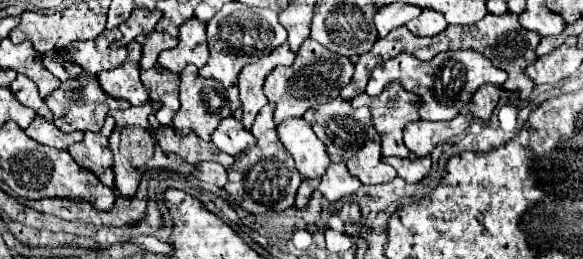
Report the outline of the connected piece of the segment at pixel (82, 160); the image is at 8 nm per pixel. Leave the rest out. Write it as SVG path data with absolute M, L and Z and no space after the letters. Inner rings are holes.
M107 117L101 131L97 133L87 131L81 143L75 143L69 147L69 153L77 161L77 165L93 171L99 177L99 181L107 187L113 187L113 171L111 171L113 155L107 143L113 127L115 127L113 117Z

